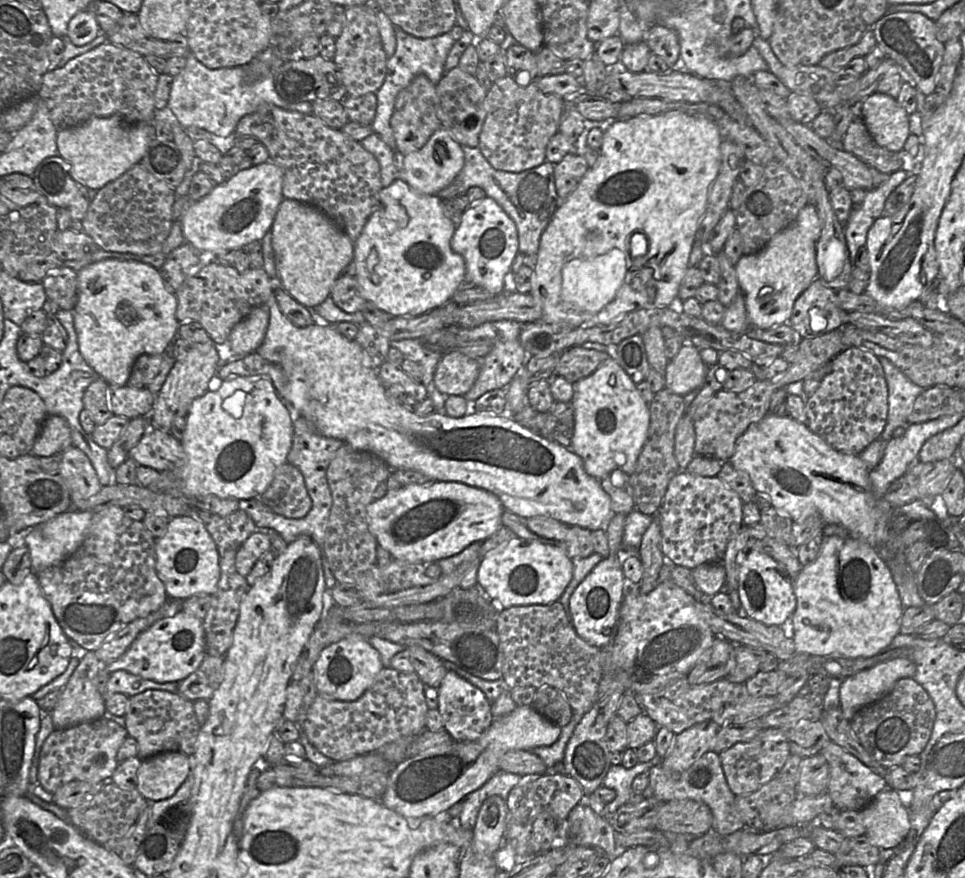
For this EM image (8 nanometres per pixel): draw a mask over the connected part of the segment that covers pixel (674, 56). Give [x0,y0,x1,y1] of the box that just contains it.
[645,23,680,67]

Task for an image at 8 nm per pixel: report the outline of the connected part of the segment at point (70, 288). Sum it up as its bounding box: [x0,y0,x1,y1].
[42,267,77,310]

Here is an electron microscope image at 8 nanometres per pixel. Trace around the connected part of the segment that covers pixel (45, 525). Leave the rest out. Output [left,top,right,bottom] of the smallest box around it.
[25,508,92,571]

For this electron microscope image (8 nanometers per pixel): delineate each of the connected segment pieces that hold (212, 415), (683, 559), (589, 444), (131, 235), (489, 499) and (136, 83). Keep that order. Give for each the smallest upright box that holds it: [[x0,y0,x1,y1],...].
[[136,376,293,500],[654,470,744,569],[571,356,649,480],[82,163,175,255],[367,481,505,563],[38,42,158,130]]

